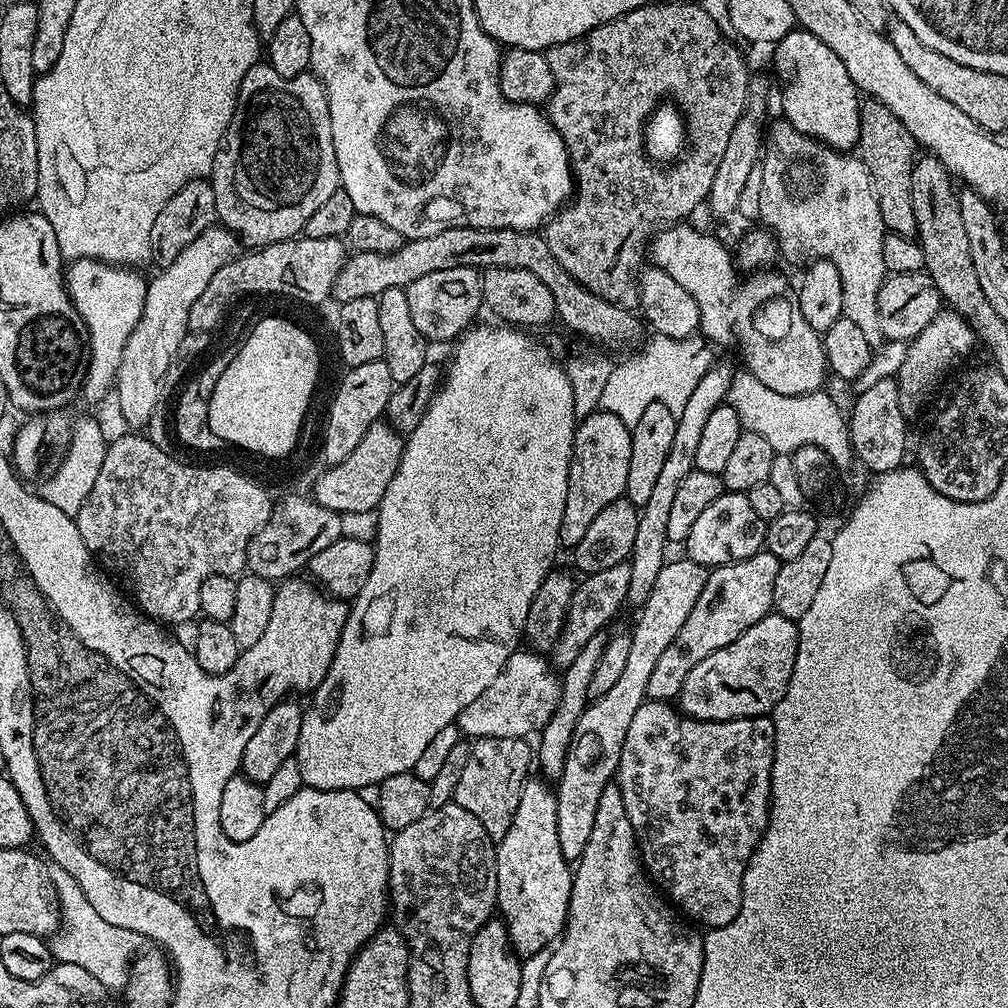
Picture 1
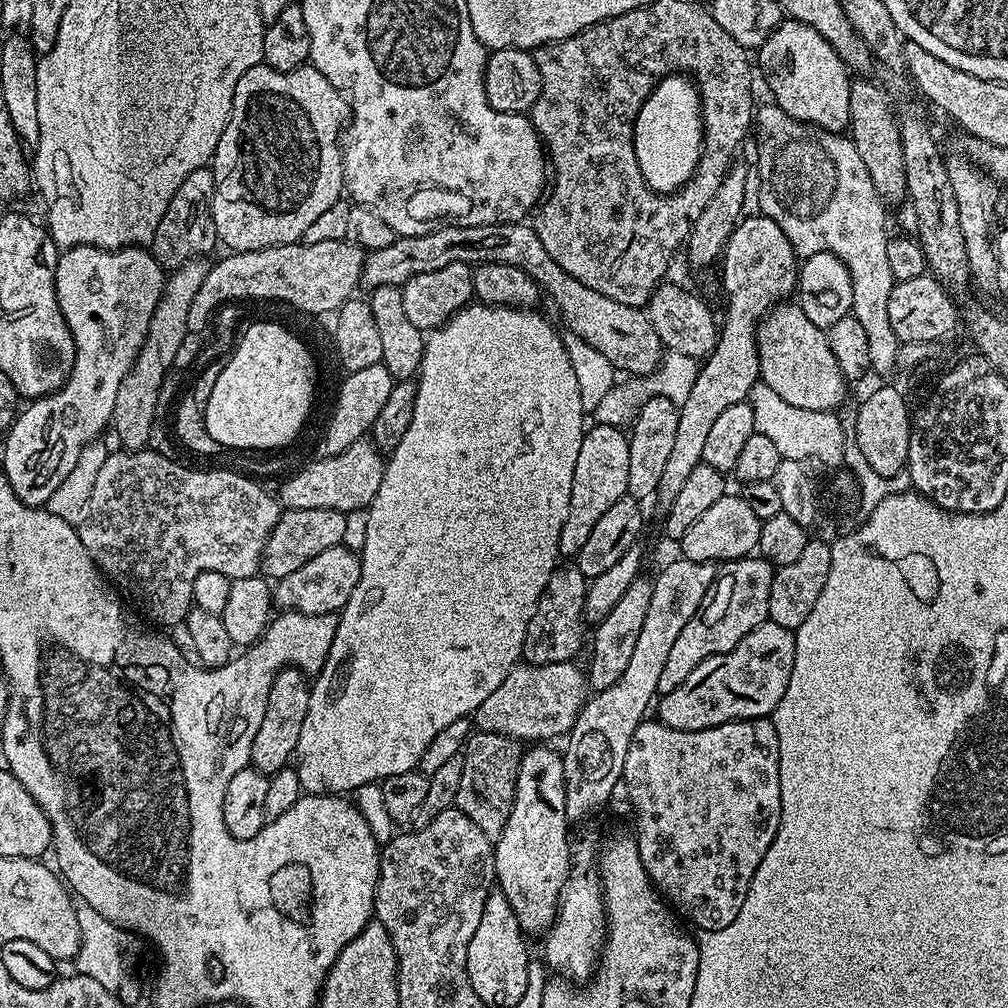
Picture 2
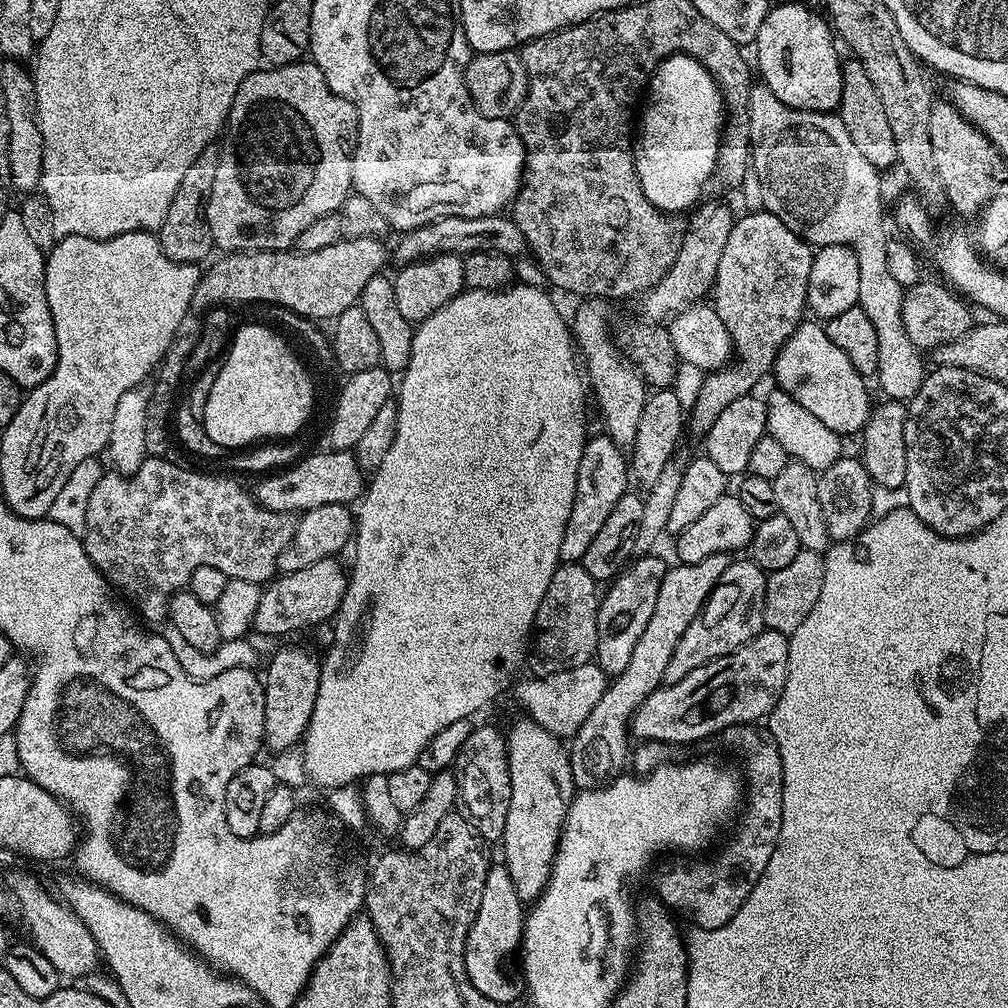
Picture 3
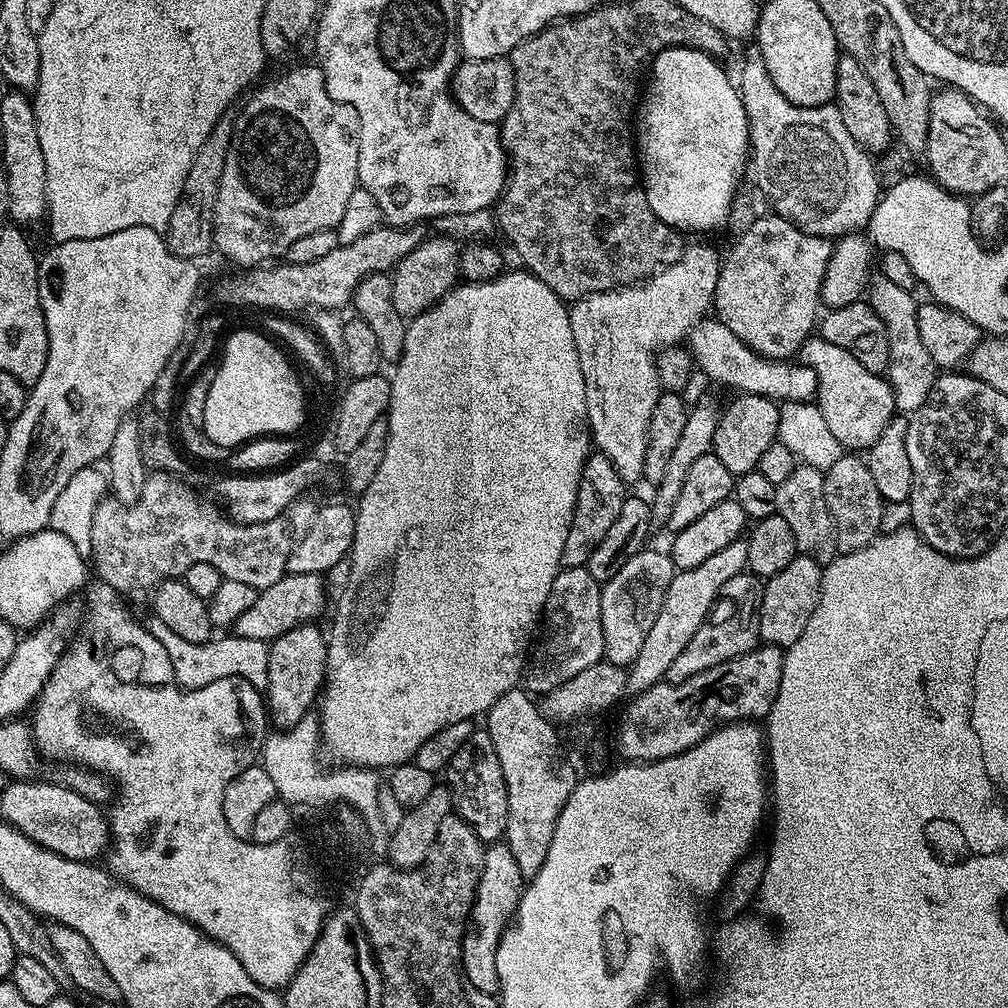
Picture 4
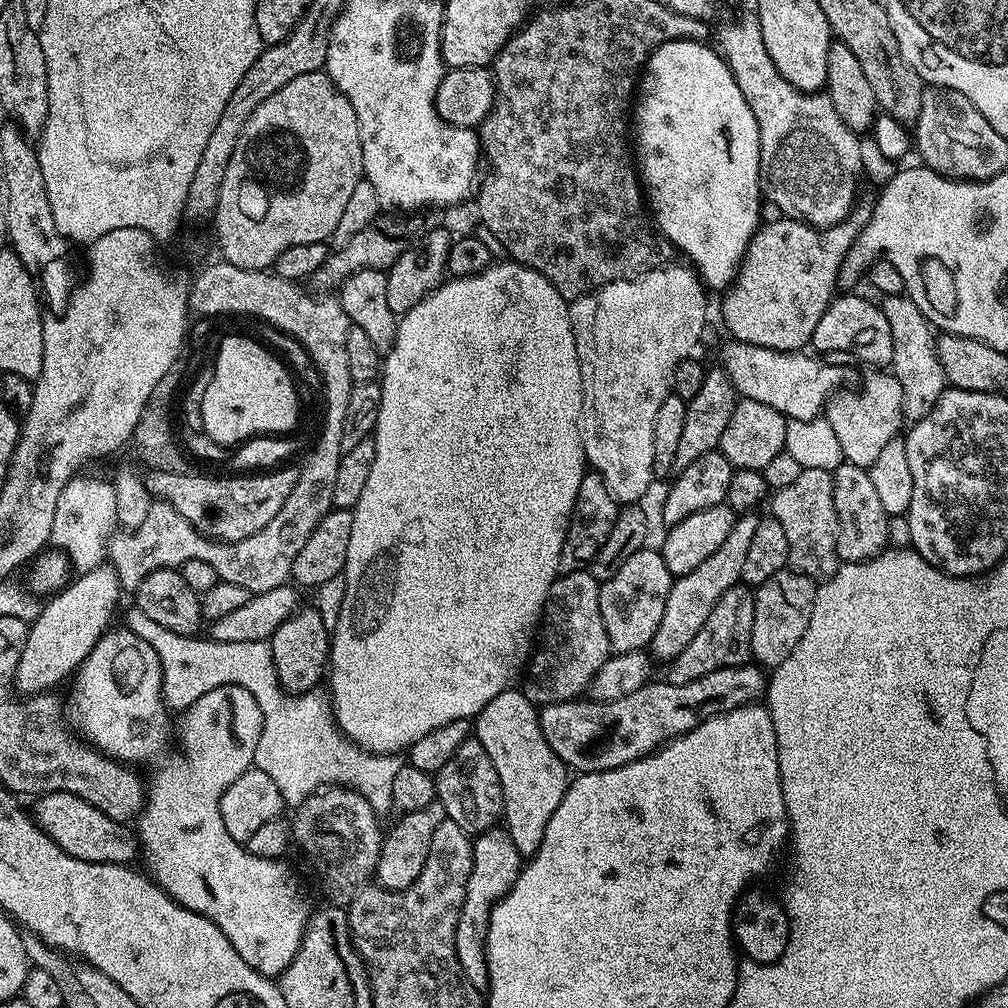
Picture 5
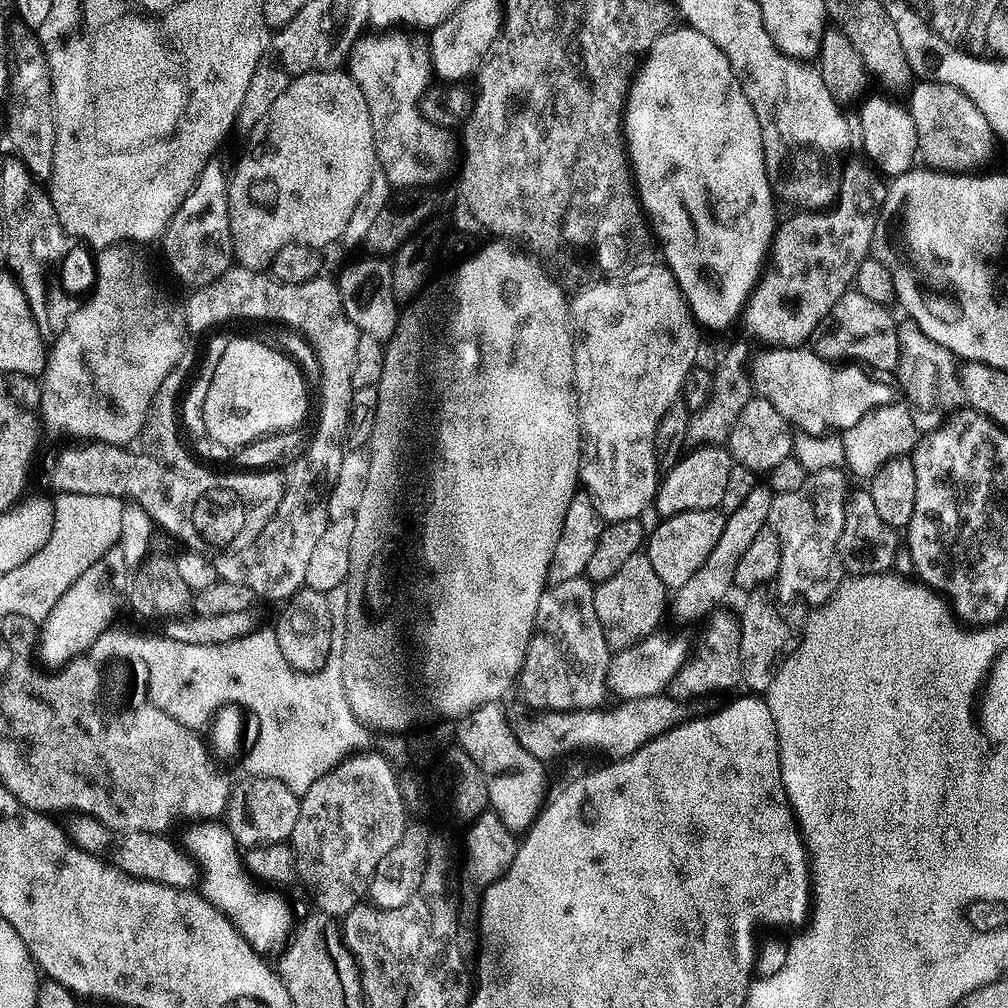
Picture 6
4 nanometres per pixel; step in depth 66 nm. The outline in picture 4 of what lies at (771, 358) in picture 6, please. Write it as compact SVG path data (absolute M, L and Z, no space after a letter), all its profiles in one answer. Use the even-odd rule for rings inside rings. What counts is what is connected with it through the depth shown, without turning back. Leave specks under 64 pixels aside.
M705 318L692 327L686 341L686 347L692 354L697 369L700 368L716 384L725 384L728 388L736 388L737 393L750 396L764 396L767 400L805 403L811 401L816 394L816 375L799 362L768 360L750 350L719 318Z

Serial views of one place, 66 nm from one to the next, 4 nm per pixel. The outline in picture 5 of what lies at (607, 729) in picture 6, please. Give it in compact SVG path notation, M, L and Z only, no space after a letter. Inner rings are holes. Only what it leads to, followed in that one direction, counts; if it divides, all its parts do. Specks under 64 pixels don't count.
M749 662L739 664L736 668L716 670L714 674L708 674L706 678L698 678L694 682L685 684L649 682L638 690L634 690L634 694L626 694L617 700L583 704L583 699L577 698L562 700L555 704L545 704L539 709L540 729L546 742L550 742L550 750L554 750L554 754L558 754L560 761L567 764L569 769L580 774L605 772L614 770L618 766L626 766L630 762L641 760L644 756L650 756L653 752L660 751L671 740L685 736L687 732L694 730L702 722L706 722L711 716L720 716L735 708L757 703L765 692L765 669Z

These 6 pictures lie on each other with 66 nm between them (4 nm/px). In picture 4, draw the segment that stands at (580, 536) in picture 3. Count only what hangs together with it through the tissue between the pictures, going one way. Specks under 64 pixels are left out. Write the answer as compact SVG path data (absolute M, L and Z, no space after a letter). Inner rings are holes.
M599 454L589 455L584 462L582 478L578 482L578 498L574 506L570 530L566 534L566 546L562 546L560 562L563 567L582 568L587 565L590 554L598 550L598 542L606 538L614 518L618 518L619 512L622 511L622 502L626 495L624 488L626 482L618 474L618 470L614 470L610 458Z

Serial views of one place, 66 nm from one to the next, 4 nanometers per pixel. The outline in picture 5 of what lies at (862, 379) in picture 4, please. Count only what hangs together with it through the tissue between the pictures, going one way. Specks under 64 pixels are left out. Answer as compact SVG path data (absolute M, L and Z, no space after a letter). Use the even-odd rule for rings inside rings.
M884 370L869 372L872 373L865 378L860 392L837 391L828 401L826 409L826 419L830 426L834 426L834 434L838 437L843 459L865 469L871 468L874 458L878 458L878 454L890 441L901 435L906 424L902 386L896 381L895 376Z

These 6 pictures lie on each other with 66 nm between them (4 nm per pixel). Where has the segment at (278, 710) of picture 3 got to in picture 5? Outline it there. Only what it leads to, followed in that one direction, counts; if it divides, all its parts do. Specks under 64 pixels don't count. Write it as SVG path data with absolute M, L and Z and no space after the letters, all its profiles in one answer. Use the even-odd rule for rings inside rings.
M301 606L271 638L274 670L278 674L280 687L289 694L310 692L317 687L320 679L325 679L326 669L330 664L330 624L324 620L319 607Z

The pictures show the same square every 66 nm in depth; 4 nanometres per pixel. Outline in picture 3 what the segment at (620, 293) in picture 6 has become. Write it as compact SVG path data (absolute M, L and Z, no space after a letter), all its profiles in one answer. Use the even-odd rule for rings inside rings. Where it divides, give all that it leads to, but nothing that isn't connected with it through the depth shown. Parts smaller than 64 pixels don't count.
M724 204L703 208L695 213L696 225L685 231L682 250L678 250L678 258L674 258L674 266L670 266L670 270L656 283L655 288L643 297L649 321L663 321L688 307L689 304L703 301L716 283L718 261L722 258L722 249L726 247L726 238L730 238L734 215L732 216L731 210ZM600 302L581 304L584 305L577 310L576 317L571 317L570 320L574 343L582 357L583 367L586 369L586 380L590 385L591 395L592 392L596 395L596 404L600 407L601 418L604 419L603 431L615 444L628 450L635 442L638 420L650 392L646 387L644 377L628 363L623 355L614 351L613 341L612 344L608 341L608 320L604 317L603 308L605 305ZM612 348L614 353L612 353Z

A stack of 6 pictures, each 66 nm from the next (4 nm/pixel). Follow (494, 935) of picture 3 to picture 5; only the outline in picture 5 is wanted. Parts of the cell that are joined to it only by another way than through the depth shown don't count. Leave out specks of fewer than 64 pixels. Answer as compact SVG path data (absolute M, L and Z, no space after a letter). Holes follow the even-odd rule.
M500 826L480 833L472 842L474 866L470 870L470 882L466 882L466 902L462 902L462 914L458 914L458 930L454 934L454 946L458 950L458 962L462 966L462 974L475 988L481 990L488 987L488 963L486 962L486 942L490 914L494 906L514 886L520 877L522 857L518 846L510 838L510 834Z

